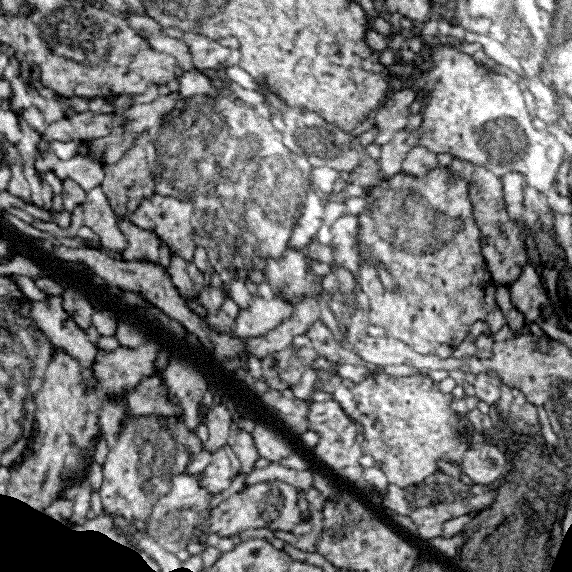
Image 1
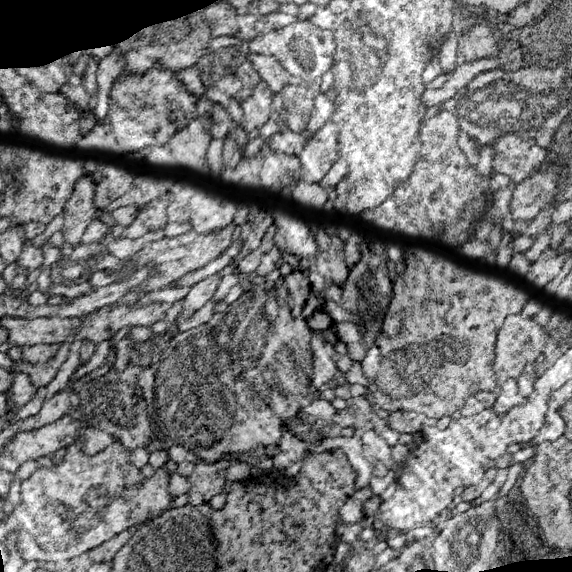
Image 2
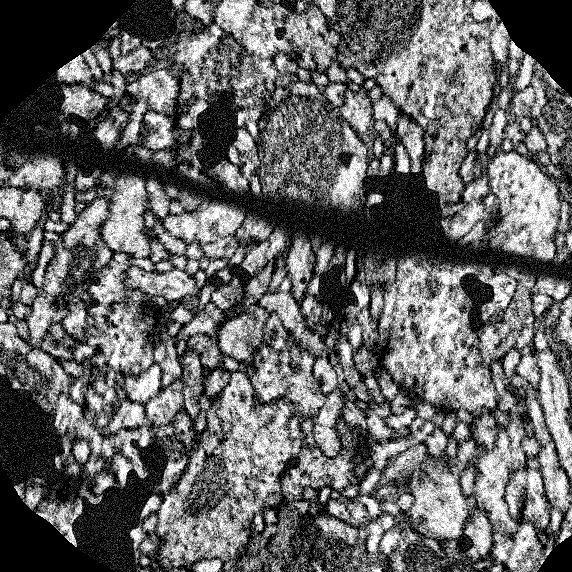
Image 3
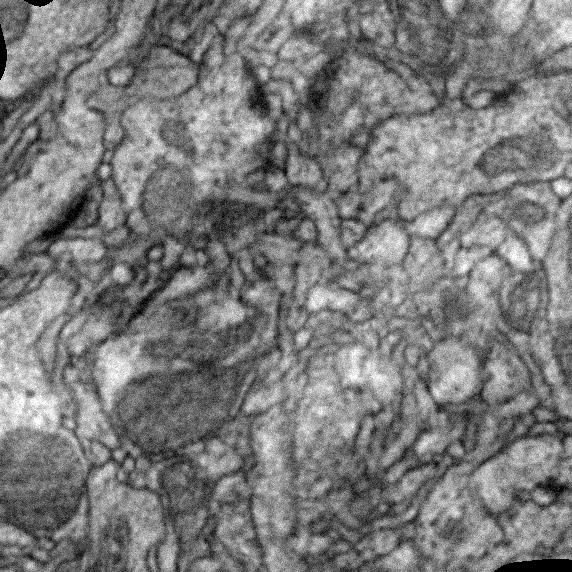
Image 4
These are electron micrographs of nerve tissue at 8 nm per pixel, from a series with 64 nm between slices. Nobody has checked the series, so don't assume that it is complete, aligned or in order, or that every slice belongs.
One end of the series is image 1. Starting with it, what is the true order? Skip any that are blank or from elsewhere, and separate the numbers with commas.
1, 2, 4, 3

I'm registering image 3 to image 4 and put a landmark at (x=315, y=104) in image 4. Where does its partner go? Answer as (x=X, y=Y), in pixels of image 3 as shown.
(x=360, y=427)

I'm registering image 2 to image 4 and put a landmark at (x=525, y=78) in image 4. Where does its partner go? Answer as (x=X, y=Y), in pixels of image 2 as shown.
(x=451, y=20)

